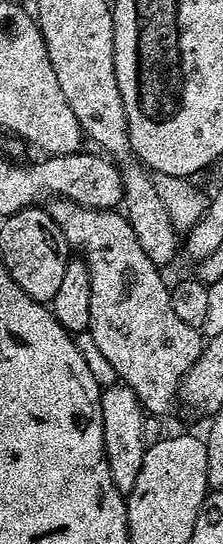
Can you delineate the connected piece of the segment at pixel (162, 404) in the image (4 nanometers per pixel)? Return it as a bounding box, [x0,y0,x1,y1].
[47,198,203,416]

